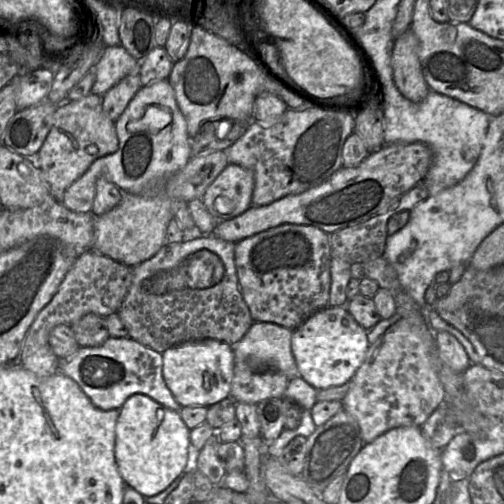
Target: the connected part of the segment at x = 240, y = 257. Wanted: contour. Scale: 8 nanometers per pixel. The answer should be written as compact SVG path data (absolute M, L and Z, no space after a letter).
M285 223L235 243L239 287L255 322L270 322L295 330L315 312L329 307L331 247L327 233L312 225Z

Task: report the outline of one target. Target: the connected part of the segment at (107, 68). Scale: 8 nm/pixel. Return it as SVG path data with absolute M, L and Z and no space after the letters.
M122 45L106 46L94 66L95 82L91 93L103 96L110 88L131 73L138 73L139 61Z

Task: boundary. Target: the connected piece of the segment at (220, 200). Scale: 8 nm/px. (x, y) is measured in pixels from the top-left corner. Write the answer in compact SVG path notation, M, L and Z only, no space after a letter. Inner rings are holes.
M229 163L206 188L201 200L216 219L231 219L251 205L254 174L250 169Z

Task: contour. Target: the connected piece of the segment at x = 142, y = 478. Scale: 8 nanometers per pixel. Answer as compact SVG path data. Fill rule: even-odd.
M144 394L129 396L119 409L115 428L115 462L126 486L143 497L165 490L189 467L190 430L179 412L168 409Z

